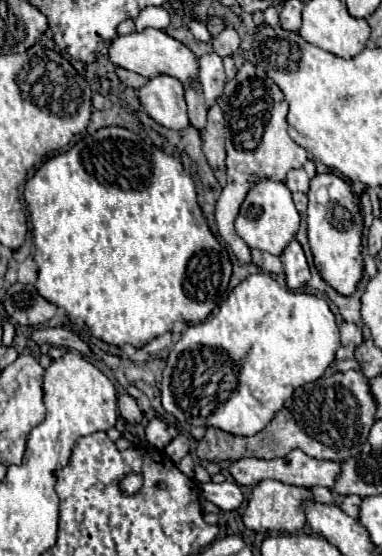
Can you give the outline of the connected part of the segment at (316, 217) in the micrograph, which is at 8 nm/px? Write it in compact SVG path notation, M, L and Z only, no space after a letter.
M316 173L310 179L306 223L308 223L308 239L314 255L314 265L320 271L320 277L328 285L332 285L338 293L352 295L362 277L362 267L364 267L360 255L364 223L360 209L354 203L354 193L350 183L336 173Z

